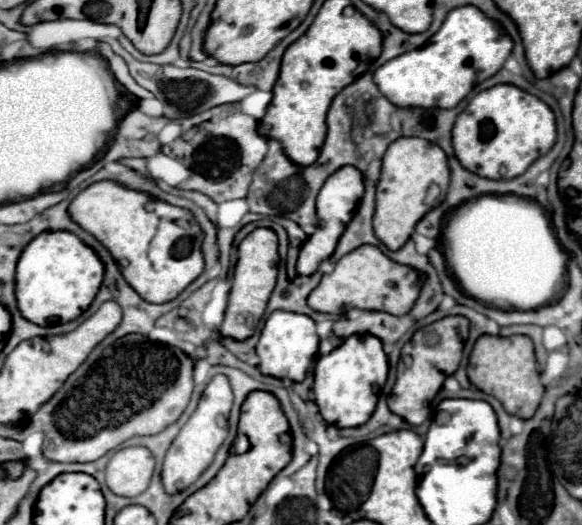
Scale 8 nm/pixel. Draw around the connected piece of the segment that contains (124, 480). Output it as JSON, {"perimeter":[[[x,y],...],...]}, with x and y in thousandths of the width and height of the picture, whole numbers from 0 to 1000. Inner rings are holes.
{"perimeter":[[[215,851],[194,863],[184,882],[184,928],[208,947],[242,943],[263,905],[266,874],[249,851]]]}

